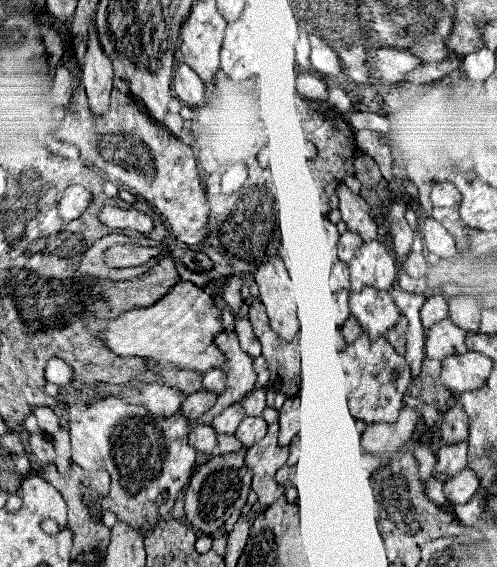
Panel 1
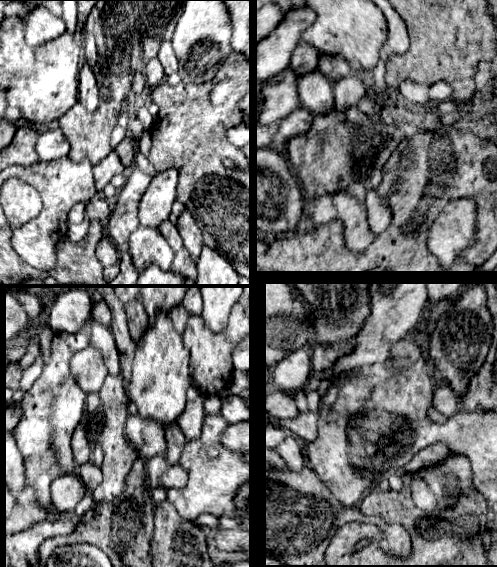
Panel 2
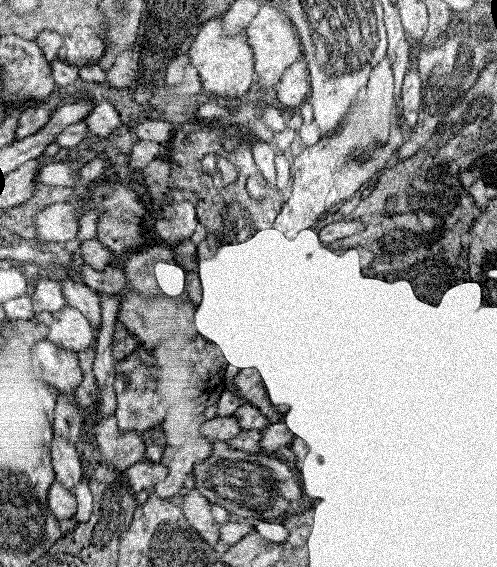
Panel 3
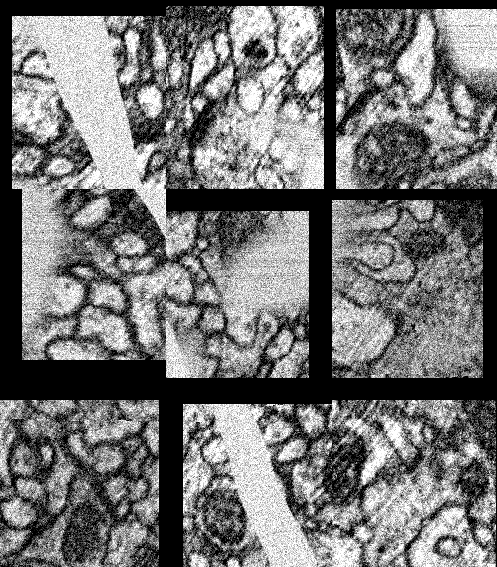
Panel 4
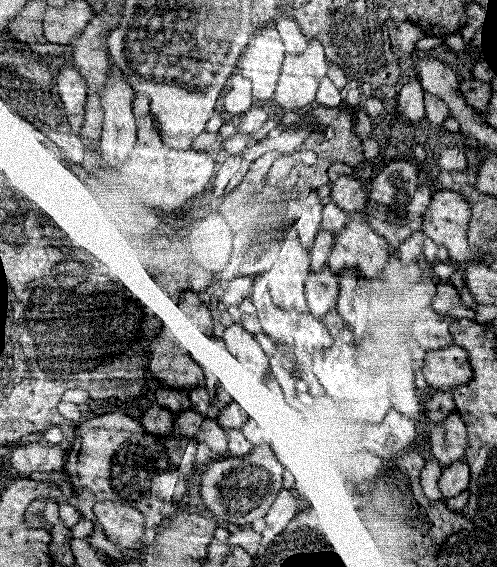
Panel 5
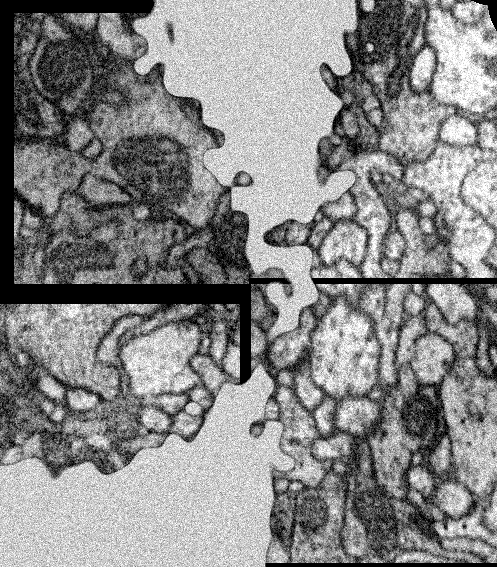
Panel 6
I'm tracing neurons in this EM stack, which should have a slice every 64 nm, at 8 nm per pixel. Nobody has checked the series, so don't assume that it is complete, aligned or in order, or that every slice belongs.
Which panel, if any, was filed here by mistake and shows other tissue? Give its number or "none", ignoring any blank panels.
none

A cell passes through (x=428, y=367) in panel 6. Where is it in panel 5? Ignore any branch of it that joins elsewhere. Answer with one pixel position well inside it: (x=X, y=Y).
(x=447, y=368)

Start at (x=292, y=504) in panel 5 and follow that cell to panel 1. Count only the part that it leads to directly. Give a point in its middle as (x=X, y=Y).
(x=237, y=539)

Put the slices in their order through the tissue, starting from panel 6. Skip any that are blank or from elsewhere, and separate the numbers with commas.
6, 2, 4, 1, 3, 5

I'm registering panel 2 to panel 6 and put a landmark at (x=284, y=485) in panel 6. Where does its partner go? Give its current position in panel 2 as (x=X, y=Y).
(x=221, y=520)

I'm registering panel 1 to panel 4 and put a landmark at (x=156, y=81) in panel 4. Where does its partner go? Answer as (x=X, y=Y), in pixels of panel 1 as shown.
(x=444, y=74)

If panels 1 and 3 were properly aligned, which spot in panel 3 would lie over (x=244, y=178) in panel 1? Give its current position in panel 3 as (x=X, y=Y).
(x=247, y=191)

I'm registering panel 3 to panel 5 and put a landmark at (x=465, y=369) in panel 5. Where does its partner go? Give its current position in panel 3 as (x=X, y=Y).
(x=38, y=371)

